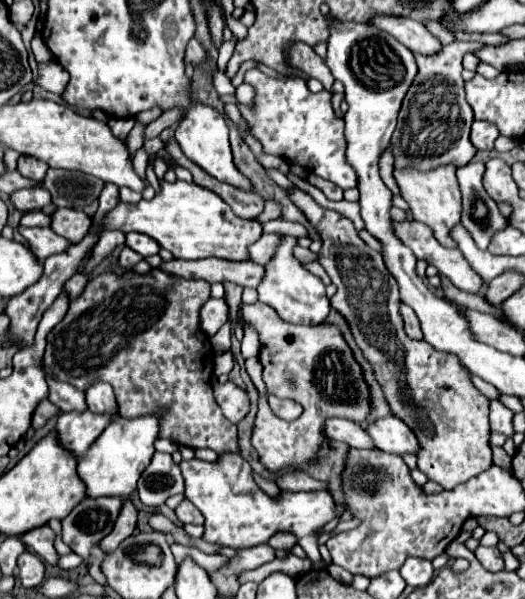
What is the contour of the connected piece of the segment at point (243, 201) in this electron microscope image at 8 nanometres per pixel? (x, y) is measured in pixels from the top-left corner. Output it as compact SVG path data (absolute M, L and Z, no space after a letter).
M170 140L166 144L166 150L180 166L184 166L184 168L188 168L192 172L196 184L216 192L232 208L232 212L236 216L240 216L240 218L258 218L262 214L262 210L264 210L264 198L262 196L258 196L254 192L244 192L244 190L238 190L238 188L234 188L230 184L214 180L210 174L206 174L200 166L196 166L192 160L188 160L182 154L182 150L180 150L176 140Z

